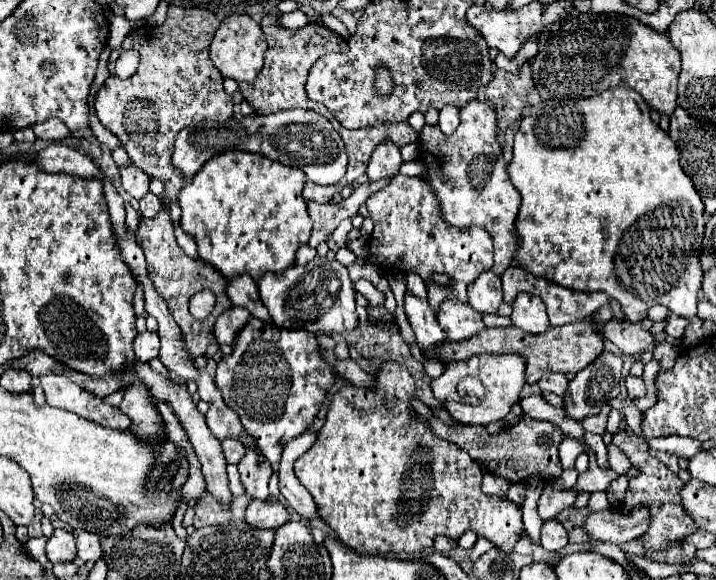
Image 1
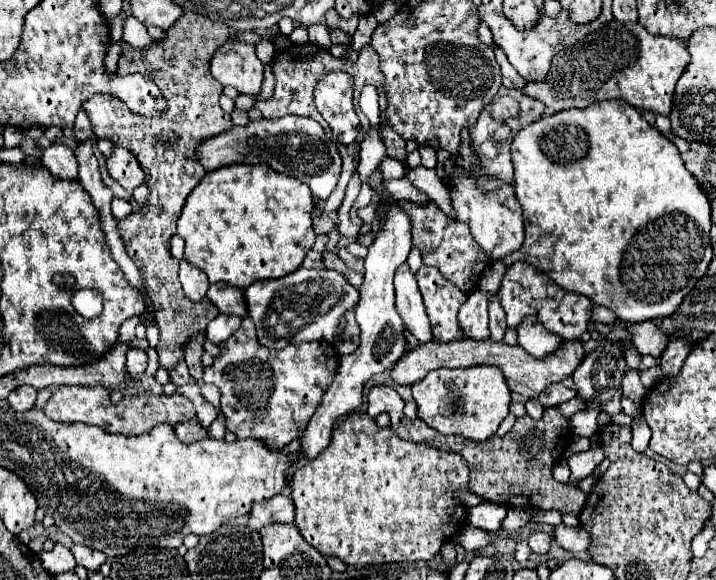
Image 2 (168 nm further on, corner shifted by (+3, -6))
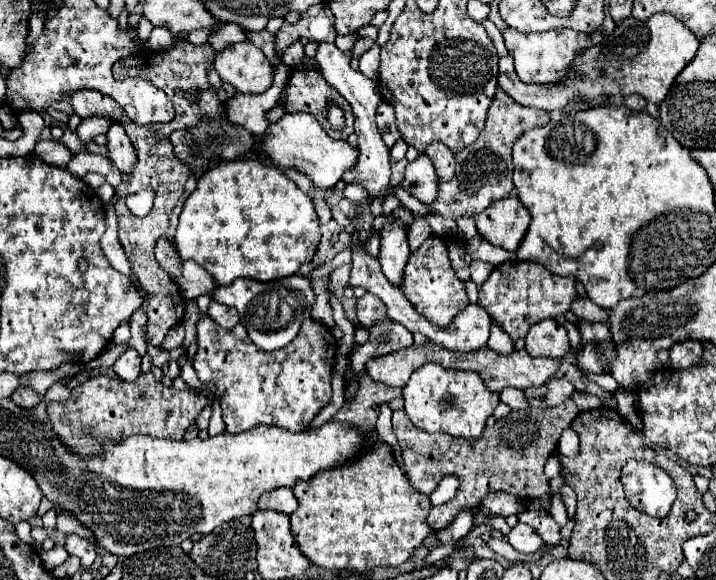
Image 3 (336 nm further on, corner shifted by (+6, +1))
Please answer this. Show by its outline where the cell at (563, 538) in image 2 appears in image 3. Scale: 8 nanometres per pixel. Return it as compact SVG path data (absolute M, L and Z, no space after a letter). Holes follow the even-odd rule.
M526 510L526 512L520 512L518 518L520 518L520 522L536 528L540 532L540 536L544 538L546 546L556 546L556 544L562 542L562 538L560 538L562 526L552 518L550 512L546 512L546 510Z

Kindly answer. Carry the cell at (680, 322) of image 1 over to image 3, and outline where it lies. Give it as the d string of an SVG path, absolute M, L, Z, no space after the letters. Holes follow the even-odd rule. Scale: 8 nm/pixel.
M578 298L576 304L572 304L572 312L580 318L580 320L590 320L590 322L600 322L600 324L608 324L610 316L608 310L596 306L594 302L590 302L588 298Z

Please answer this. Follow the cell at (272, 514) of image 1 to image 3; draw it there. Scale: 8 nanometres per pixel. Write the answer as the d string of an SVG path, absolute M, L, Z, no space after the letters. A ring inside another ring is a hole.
M276 488L272 492L266 492L260 496L258 510L276 510L282 514L290 514L292 510L298 508L298 500L294 498L290 488Z

